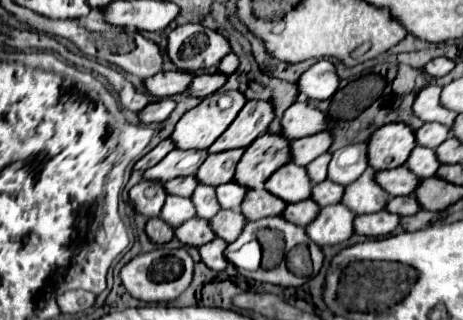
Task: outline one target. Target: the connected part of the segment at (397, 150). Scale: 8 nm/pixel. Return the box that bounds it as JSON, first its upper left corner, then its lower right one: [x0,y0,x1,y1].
[368,124,416,170]

